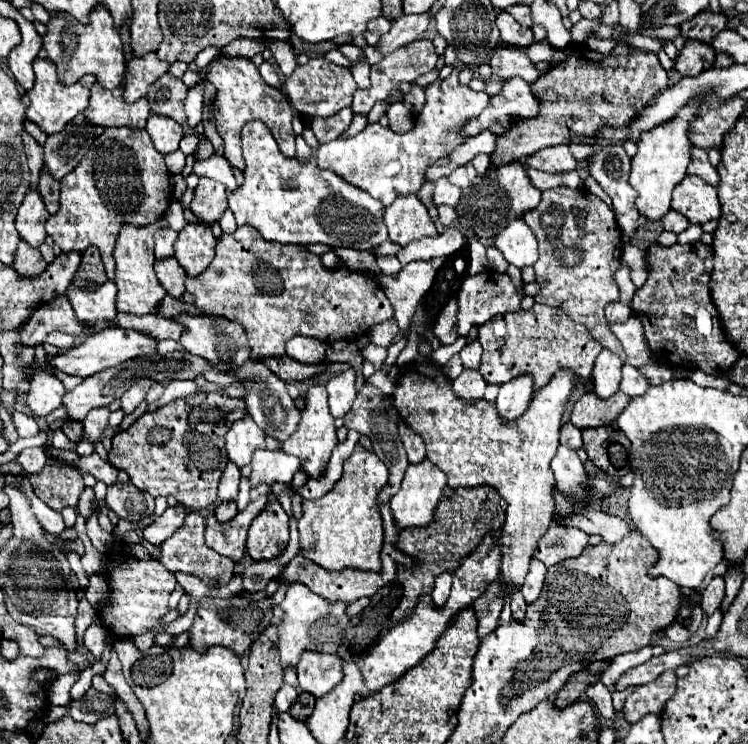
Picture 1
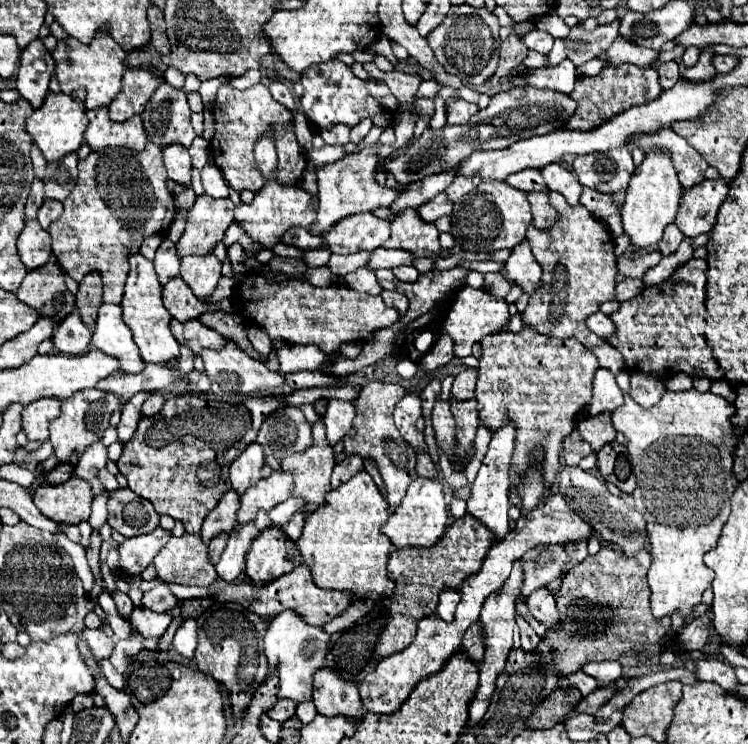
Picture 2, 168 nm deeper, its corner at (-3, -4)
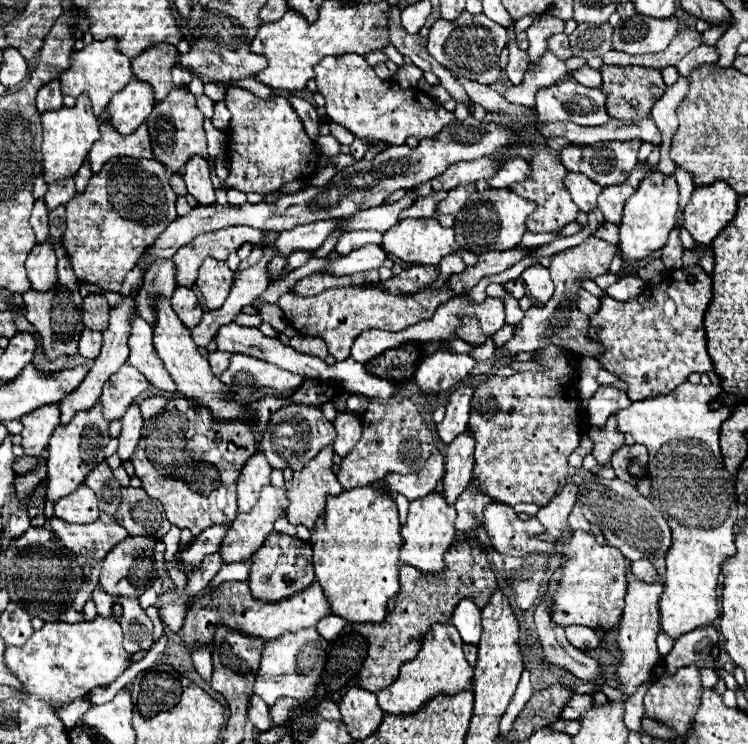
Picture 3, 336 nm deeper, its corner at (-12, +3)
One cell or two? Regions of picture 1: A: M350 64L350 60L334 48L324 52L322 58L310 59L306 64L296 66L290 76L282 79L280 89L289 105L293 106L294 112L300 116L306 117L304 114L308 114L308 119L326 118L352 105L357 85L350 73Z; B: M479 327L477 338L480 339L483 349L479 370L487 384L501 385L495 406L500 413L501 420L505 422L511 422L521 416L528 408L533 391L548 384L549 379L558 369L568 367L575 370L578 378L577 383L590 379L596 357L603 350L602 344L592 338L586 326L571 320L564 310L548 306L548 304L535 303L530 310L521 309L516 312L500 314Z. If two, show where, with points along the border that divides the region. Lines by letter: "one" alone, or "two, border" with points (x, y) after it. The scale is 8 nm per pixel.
A: two, border (322, 58), (336, 63), (349, 69)
B: two, border (501, 385), (519, 373), (527, 372), (533, 378), (534, 390)

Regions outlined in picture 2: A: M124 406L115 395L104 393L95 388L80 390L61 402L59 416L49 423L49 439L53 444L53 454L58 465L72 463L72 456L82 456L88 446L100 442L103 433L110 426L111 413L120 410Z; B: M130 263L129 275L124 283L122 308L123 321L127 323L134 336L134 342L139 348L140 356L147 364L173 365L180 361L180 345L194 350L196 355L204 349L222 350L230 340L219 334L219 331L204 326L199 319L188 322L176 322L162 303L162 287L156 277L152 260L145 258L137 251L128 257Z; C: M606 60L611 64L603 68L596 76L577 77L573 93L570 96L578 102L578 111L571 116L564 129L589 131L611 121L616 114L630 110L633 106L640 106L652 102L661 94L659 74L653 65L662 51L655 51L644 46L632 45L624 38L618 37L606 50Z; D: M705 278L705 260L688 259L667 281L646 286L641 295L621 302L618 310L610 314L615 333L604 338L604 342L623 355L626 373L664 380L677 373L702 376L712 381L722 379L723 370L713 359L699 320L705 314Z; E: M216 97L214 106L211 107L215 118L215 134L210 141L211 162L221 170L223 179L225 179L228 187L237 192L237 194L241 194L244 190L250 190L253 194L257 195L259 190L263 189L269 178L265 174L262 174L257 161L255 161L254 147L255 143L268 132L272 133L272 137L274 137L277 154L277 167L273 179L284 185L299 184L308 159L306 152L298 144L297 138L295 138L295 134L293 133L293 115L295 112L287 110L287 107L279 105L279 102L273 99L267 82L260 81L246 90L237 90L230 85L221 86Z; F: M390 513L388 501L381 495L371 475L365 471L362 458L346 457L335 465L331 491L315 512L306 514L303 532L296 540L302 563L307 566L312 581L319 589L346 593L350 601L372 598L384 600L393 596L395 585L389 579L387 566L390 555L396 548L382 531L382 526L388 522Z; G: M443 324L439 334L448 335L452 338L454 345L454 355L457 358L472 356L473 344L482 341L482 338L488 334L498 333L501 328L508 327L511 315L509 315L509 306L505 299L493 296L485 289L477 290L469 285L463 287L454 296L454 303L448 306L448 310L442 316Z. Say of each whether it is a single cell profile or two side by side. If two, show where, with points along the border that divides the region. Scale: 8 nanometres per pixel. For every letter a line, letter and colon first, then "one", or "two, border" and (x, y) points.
A: one
B: two, border (173, 320), (169, 323), (169, 329), (179, 345)
C: two, border (611, 66), (634, 64), (643, 68), (652, 67)
D: one
E: one
F: two, border (364, 471), (355, 474), (332, 489)
G: one

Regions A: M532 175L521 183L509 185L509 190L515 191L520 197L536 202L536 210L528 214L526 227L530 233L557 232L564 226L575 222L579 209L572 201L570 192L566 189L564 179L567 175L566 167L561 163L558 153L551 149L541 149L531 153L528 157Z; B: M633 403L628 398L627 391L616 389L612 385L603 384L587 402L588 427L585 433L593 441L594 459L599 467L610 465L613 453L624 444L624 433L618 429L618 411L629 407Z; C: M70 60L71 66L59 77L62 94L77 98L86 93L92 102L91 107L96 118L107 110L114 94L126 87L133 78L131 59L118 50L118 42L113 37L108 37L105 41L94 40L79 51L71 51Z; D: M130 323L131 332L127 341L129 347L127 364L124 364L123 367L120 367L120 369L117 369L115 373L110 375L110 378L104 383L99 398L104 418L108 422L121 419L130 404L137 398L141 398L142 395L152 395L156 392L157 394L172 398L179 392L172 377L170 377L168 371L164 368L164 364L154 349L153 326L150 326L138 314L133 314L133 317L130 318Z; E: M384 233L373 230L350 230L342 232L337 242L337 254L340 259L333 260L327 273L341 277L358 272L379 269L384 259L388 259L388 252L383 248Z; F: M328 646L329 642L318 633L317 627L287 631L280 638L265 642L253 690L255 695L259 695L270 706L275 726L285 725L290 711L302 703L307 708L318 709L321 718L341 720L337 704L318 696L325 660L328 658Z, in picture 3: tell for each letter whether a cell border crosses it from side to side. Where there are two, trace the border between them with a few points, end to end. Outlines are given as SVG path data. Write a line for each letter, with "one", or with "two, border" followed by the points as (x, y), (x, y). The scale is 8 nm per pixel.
A: one
B: two, border (615, 414), (612, 414), (601, 426), (588, 427)
C: one
D: two, border (127, 364), (131, 364), (155, 390), (161, 389), (169, 392), (176, 390)
E: two, border (379, 244), (368, 243), (340, 256)
F: two, border (301, 703), (296, 698), (284, 696), (278, 698), (270, 706)

